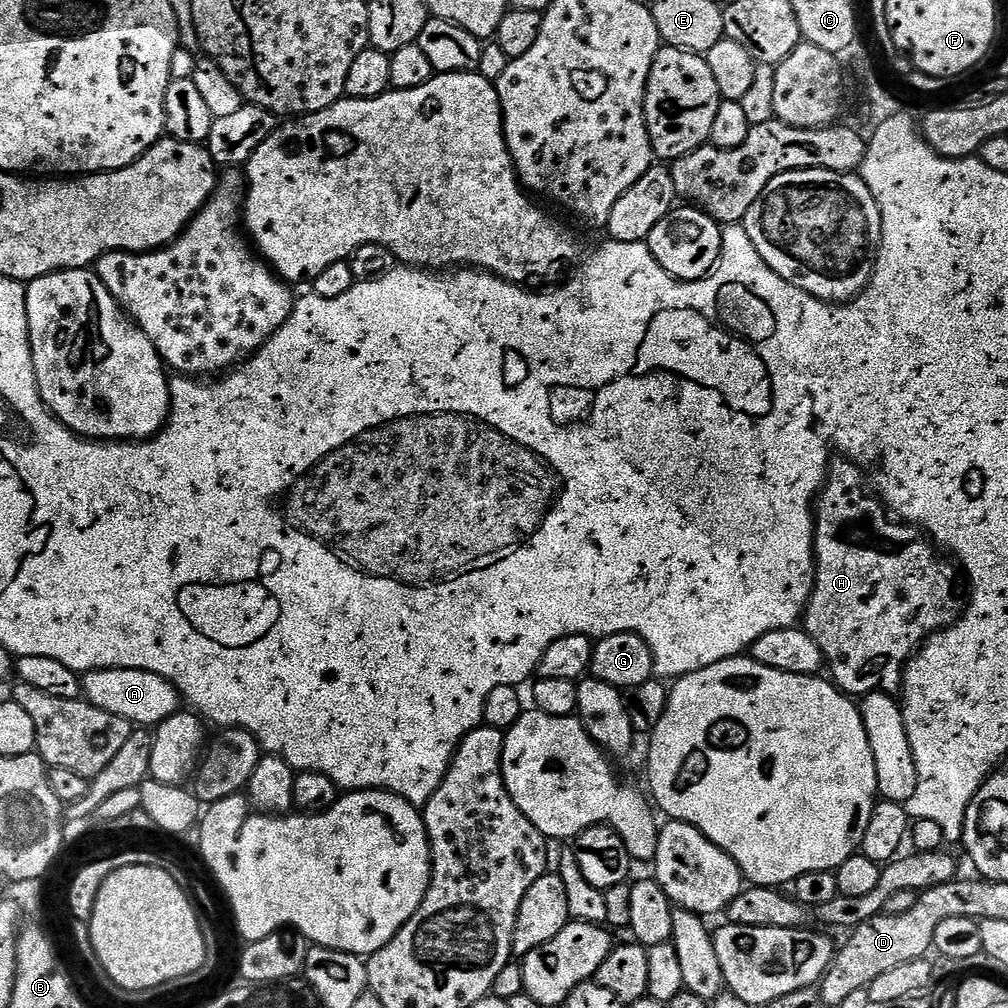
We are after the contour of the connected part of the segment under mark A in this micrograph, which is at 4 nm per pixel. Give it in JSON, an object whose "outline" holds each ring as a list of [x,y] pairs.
{"outline":[[[98,668],[94,672],[85,672],[82,676],[82,696],[89,704],[98,706],[98,710],[118,714],[118,718],[126,718],[129,724],[144,730],[155,729],[156,725],[166,722],[166,718],[182,708],[179,690],[166,677],[150,670]]]}

